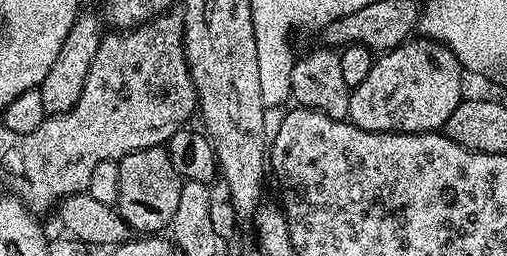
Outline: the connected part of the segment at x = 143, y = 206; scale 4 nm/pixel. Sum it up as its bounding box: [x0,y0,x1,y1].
[116,146,183,236]

